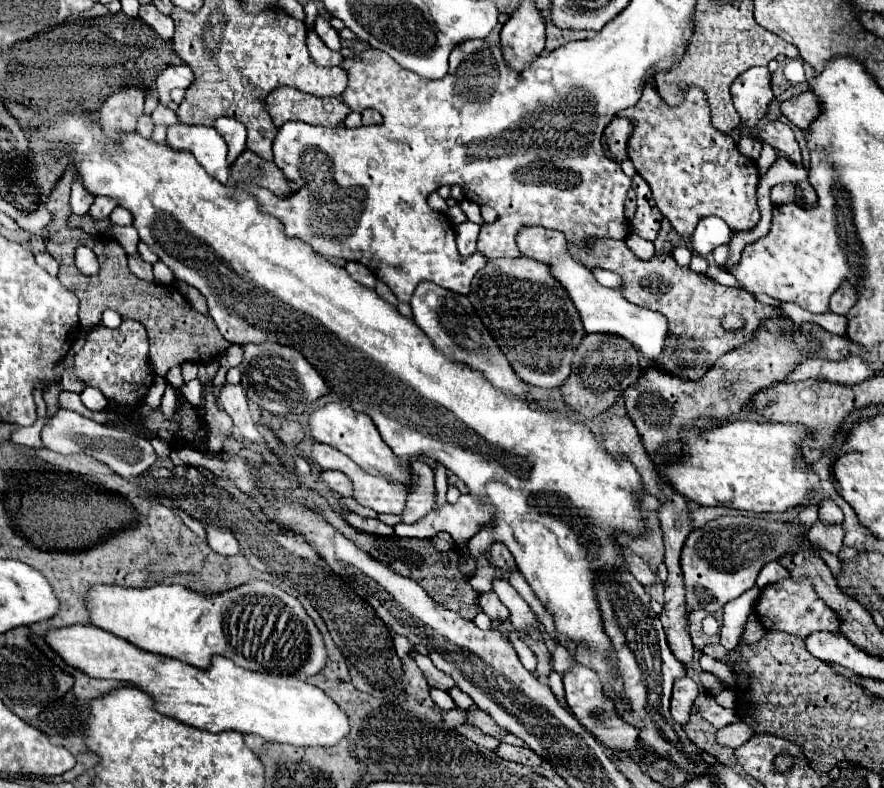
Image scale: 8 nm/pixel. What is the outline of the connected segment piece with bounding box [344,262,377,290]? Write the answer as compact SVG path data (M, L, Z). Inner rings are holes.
M346 262L346 272L358 280L358 284L366 286L370 289L375 289L377 278L372 271L368 270L364 265L358 264L358 262Z

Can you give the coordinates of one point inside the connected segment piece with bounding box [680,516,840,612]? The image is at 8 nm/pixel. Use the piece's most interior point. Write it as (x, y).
(721, 560)

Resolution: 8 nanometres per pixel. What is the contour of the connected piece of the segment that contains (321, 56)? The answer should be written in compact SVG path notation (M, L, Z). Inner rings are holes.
M310 32L310 36L308 36L308 50L310 50L310 56L316 66L340 66L340 62L342 62L342 54L330 50L318 38L316 32Z

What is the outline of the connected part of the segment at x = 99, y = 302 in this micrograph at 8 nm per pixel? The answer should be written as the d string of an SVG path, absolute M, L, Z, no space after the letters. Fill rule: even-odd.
M68 166L68 170L60 176L56 186L52 188L44 208L54 216L48 224L48 252L50 256L60 264L58 280L70 288L78 300L80 300L80 324L84 328L98 326L102 320L102 312L106 308L116 310L122 320L136 320L140 322L148 332L150 342L150 360L156 368L158 376L166 376L166 372L172 366L180 366L186 360L192 360L196 364L204 364L210 358L216 358L224 350L224 338L220 336L214 320L210 316L204 316L196 312L190 302L178 292L174 286L162 286L162 284L150 284L140 278L136 278L132 272L128 272L128 254L124 248L108 236L90 236L80 228L70 228L70 186L72 182L80 178L78 170L74 166ZM78 246L88 246L94 250L100 270L96 276L84 276L74 268L74 252Z

